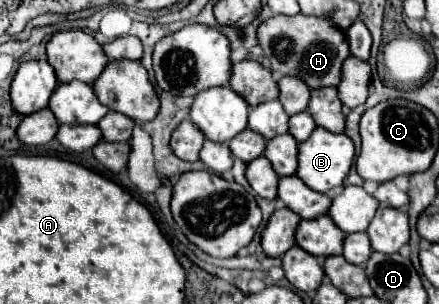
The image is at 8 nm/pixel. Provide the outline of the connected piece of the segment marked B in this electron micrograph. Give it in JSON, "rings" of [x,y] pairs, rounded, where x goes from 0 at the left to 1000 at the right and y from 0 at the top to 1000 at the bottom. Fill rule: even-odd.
{"rings":[[[720,421],[697,467],[679,480],[679,566],[674,579],[720,632],[747,638],[756,618],[784,605],[806,526],[806,474],[788,441],[761,441],[743,421]]]}

